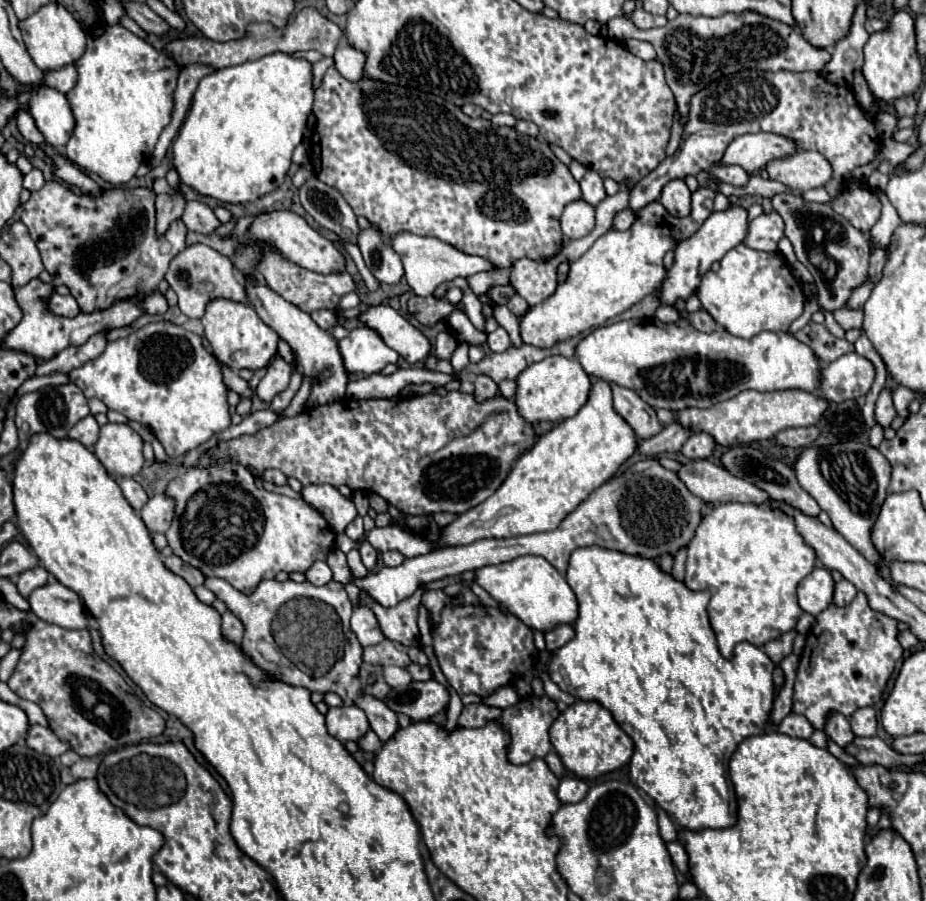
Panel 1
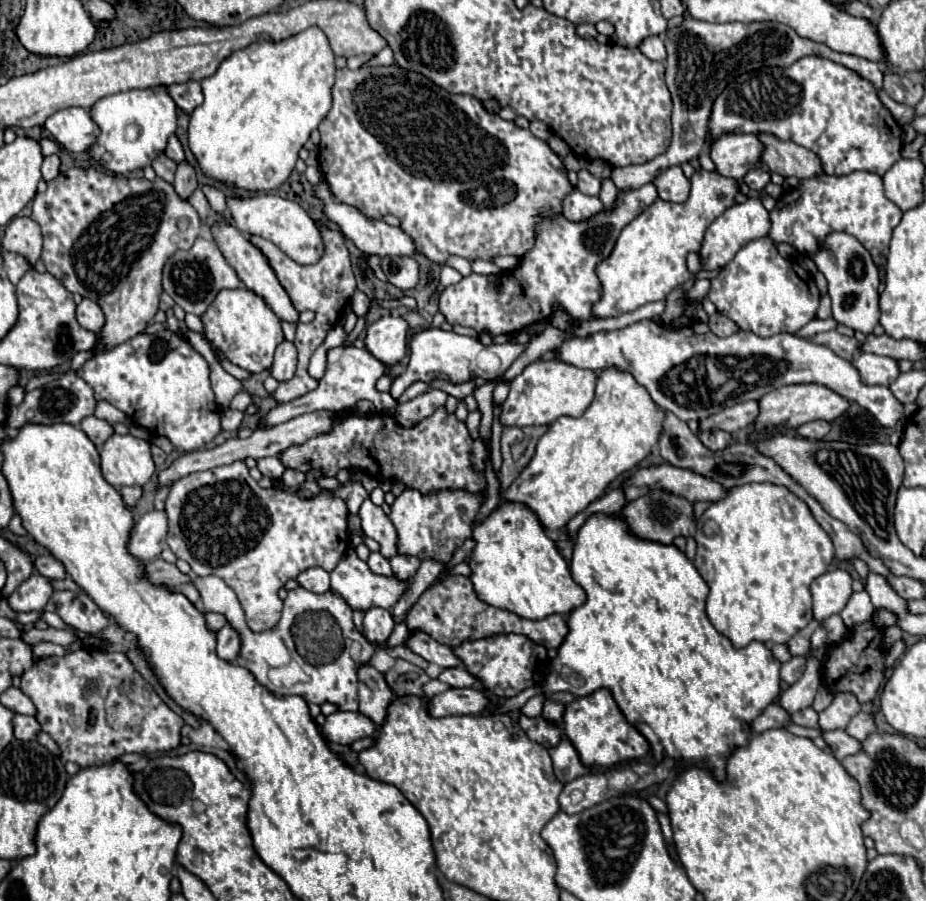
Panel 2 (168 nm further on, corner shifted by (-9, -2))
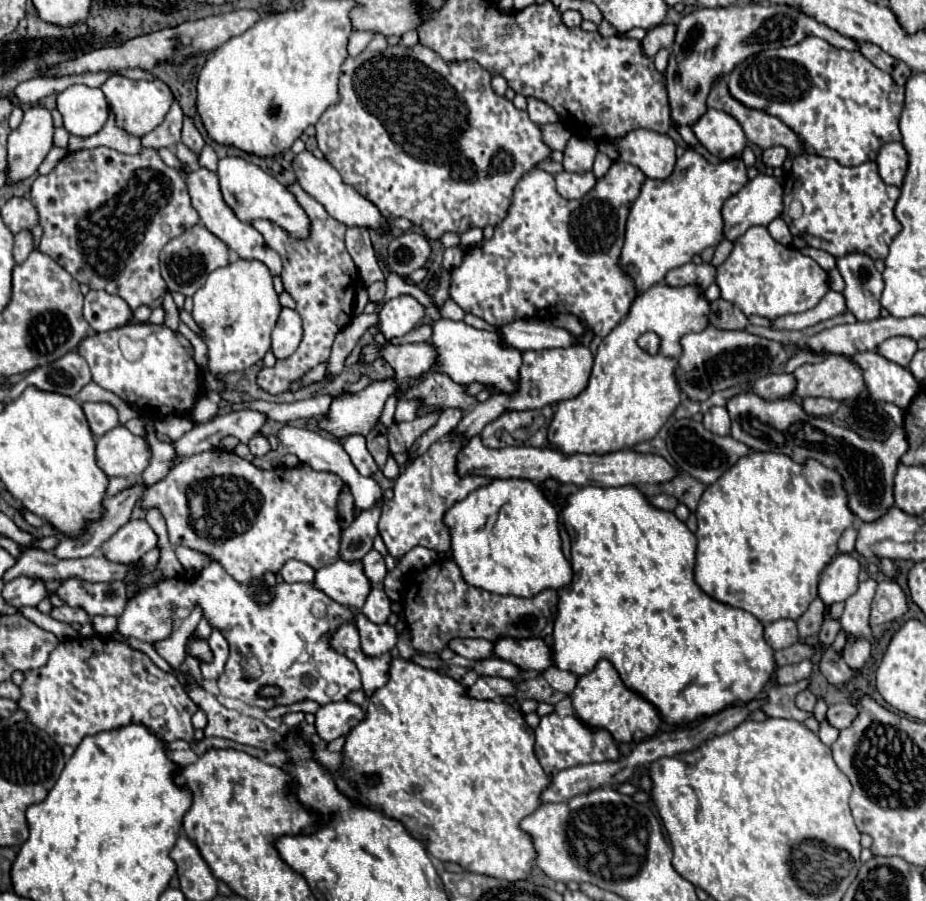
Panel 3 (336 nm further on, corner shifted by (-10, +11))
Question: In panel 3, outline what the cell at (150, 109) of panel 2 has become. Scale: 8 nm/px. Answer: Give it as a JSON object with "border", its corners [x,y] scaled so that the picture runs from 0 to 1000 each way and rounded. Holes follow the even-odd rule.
{"border":[[[118,84],[113,89],[113,93],[109,95],[109,100],[118,113],[118,120],[124,129],[126,140],[150,153],[161,149],[163,144],[167,144],[176,135],[178,127],[183,124],[183,120],[187,115],[187,104],[185,104],[183,95],[174,89],[159,91],[159,89],[141,89],[135,84]]]}

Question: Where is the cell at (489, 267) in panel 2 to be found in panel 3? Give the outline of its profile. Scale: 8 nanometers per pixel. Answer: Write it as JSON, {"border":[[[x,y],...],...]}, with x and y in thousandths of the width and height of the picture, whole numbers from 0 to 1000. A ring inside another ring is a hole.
{"border":[[[504,255],[504,260],[498,262],[498,269],[504,275],[515,275],[522,269],[522,255]]]}

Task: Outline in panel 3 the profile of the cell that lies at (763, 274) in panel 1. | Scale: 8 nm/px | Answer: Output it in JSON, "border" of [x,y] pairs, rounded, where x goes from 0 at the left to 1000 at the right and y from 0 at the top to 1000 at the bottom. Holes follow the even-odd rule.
{"border":[[[813,251],[794,266],[792,280],[774,297],[772,313],[781,333],[800,342],[805,351],[822,351],[828,355],[869,346],[895,322],[893,302],[871,282],[837,269],[826,251]]]}

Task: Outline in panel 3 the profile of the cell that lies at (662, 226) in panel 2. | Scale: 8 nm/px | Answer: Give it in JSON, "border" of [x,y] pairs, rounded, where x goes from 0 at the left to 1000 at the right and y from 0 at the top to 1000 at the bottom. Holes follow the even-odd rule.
{"border":[[[742,166],[729,184],[729,191],[720,200],[703,200],[699,198],[690,220],[681,229],[677,253],[675,253],[675,271],[668,284],[668,297],[684,311],[688,326],[699,324],[703,317],[718,311],[718,304],[731,295],[746,291],[751,282],[757,282],[766,273],[774,273],[781,266],[781,242],[779,229],[781,224],[796,215],[807,204],[807,186],[800,175],[792,175],[787,180],[768,182],[761,173],[751,166]]]}

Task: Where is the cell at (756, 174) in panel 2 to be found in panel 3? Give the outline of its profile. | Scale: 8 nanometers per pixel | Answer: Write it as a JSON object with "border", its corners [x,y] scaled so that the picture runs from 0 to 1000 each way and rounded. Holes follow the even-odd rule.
{"border":[[[837,162],[837,164],[828,164],[824,166],[824,182],[830,184],[830,186],[839,186],[848,180],[850,175],[850,166],[843,164],[843,162]]]}

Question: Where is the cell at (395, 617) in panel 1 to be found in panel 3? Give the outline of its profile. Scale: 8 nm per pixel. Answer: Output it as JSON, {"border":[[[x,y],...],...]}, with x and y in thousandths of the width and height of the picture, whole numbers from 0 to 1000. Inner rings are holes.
{"border":[[[489,708],[485,713],[485,719],[506,733],[522,733],[532,728],[532,713],[528,710],[509,710],[509,708]]]}

